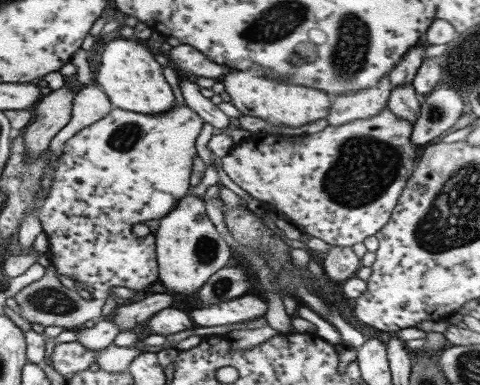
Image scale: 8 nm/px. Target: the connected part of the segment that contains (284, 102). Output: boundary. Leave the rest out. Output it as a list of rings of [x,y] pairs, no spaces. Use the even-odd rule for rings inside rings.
[[[255,68],[229,71],[221,82],[225,93],[231,99],[229,103],[243,116],[257,116],[277,126],[299,127],[306,123],[316,122],[317,119],[327,117],[330,109],[331,96],[324,91],[278,82],[275,78],[262,76]]]

